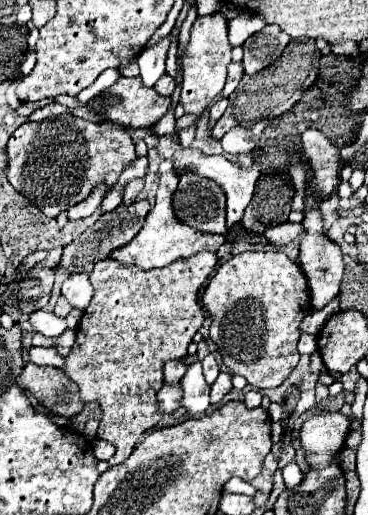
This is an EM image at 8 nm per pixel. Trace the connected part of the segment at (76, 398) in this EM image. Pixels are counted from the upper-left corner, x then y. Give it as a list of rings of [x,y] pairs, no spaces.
[[[28,363],[18,375],[16,383],[30,391],[40,401],[40,405],[60,417],[74,417],[84,407],[76,383],[66,377],[62,369],[38,367],[34,363]]]

